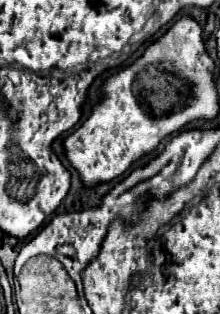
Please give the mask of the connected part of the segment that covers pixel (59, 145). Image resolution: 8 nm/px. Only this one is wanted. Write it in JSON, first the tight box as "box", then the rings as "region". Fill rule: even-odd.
{"box":[52,128,74,166],"region":[[[74,128],[71,129],[70,131],[66,132],[66,133],[64,133],[64,134],[62,134],[60,137],[58,137],[52,145],[52,149],[53,149],[54,153],[56,153],[56,155],[62,161],[64,166],[71,166],[69,160],[66,157],[65,151],[64,151],[63,140],[72,131],[74,131]]]}

